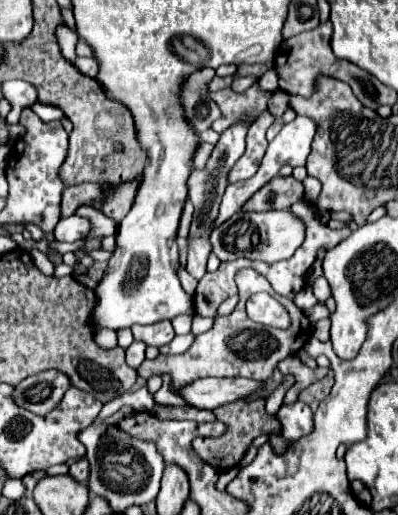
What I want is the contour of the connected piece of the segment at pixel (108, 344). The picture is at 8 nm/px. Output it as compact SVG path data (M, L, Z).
M101 330L95 334L95 344L99 344L105 350L113 350L117 346L117 334L113 330Z

